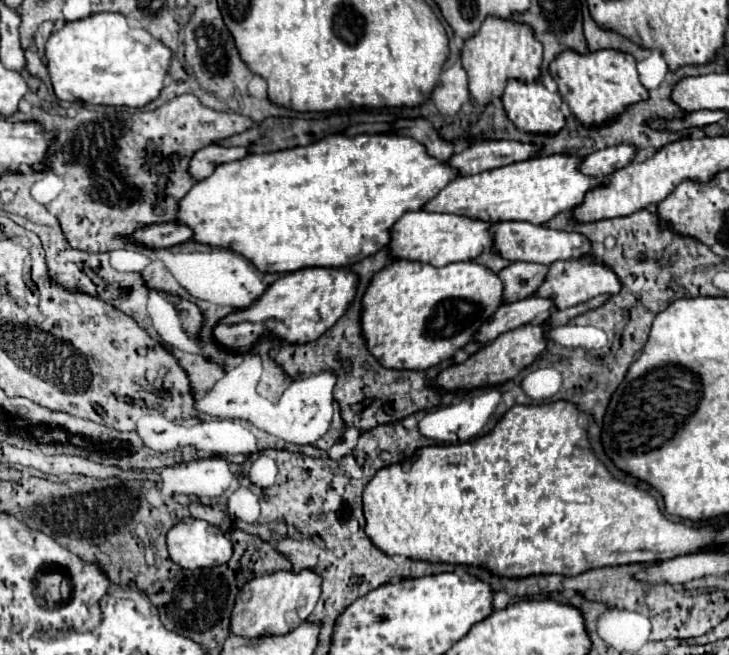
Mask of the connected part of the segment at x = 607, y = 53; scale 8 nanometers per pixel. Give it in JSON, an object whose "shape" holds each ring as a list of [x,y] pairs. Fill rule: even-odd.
{"shape":[[[567,50],[553,60],[549,72],[557,82],[559,94],[567,102],[571,114],[585,128],[605,126],[613,122],[617,116],[621,116],[631,104],[649,98],[649,92],[639,82],[635,58],[631,54],[623,54],[617,50],[597,50],[587,54]]]}

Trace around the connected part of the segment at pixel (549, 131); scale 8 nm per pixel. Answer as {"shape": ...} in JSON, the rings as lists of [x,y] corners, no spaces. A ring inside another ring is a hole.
{"shape":[[[509,80],[501,100],[509,120],[521,132],[555,136],[565,126],[561,96],[549,92],[541,82],[523,84],[519,80]]]}

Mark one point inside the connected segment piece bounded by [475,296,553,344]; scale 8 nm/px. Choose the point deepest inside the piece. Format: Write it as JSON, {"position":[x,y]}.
{"position":[508,317]}

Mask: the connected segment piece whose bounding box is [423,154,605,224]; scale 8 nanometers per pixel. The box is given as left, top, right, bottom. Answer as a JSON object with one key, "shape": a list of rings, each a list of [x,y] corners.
{"shape":[[[553,154],[545,158],[529,158],[521,160],[515,164],[507,164],[501,168],[493,168],[487,172],[479,172],[473,176],[459,176],[459,180],[451,180],[435,200],[429,200],[423,210],[427,212],[463,212],[463,216],[479,216],[479,220],[491,220],[491,222],[501,222],[501,220],[527,220],[531,224],[545,224],[559,212],[573,210],[579,206],[585,198],[585,192],[605,184],[605,178],[593,178],[585,176],[579,172],[579,158],[575,156],[565,156],[565,154]]]}

